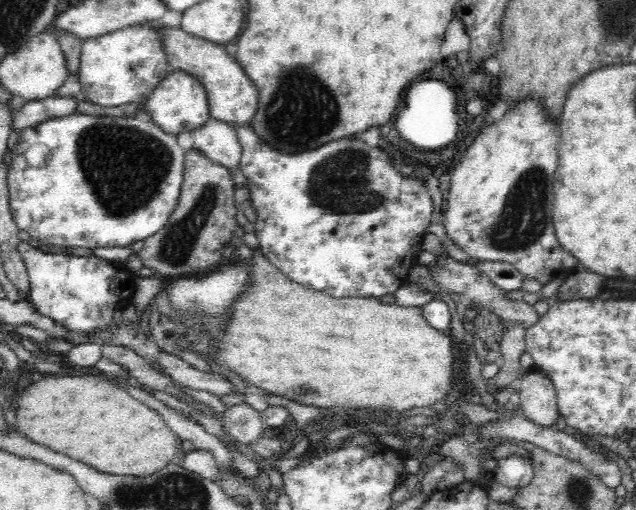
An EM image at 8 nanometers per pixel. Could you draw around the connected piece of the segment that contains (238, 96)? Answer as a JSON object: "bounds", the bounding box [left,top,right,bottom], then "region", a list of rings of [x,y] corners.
{"bounds":[150,21,257,126],"region":[[[160,21],[150,23],[154,32],[158,32],[158,40],[161,42],[161,50],[165,51],[170,72],[185,72],[199,80],[205,87],[210,116],[233,126],[248,125],[257,108],[257,90],[253,90],[253,84],[249,84],[249,78],[245,76],[236,60],[233,60],[234,57],[225,51],[224,46],[215,46],[215,43],[191,36],[182,29],[167,27]]]}

